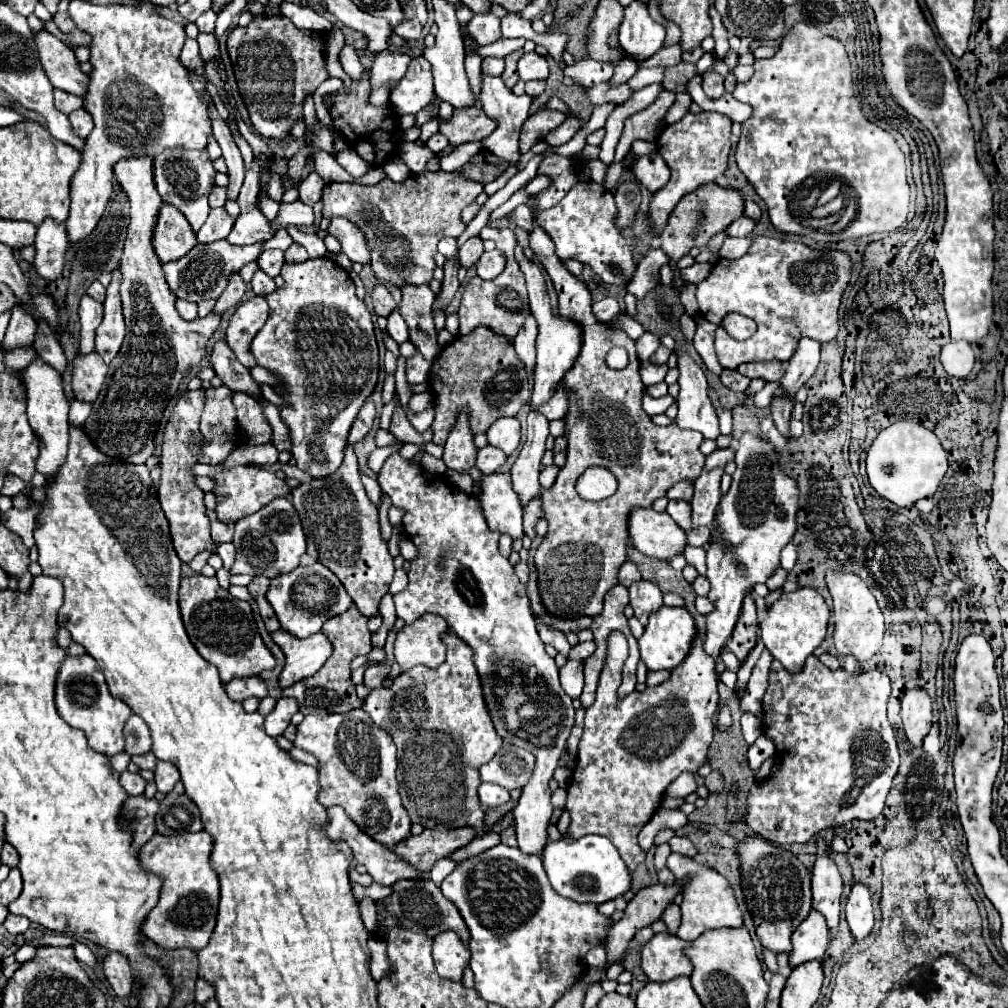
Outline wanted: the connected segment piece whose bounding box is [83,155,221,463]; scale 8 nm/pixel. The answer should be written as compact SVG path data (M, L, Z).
M123 157L115 163L113 171L131 205L131 223L127 229L125 253L121 257L119 287L127 333L121 351L109 363L109 375L83 429L101 453L123 463L145 463L145 459L153 455L153 439L163 409L177 393L177 387L185 379L187 371L197 367L203 359L205 345L217 329L221 315L209 313L203 319L197 317L193 321L185 321L175 309L177 299L165 281L161 261L151 243L163 203L153 185L151 157Z

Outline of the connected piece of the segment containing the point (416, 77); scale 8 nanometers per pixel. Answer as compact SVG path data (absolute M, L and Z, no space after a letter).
M415 57L405 77L391 91L391 105L399 115L405 115L405 113L415 115L423 107L427 107L433 97L435 93L433 93L431 65L429 61L425 61L425 57Z

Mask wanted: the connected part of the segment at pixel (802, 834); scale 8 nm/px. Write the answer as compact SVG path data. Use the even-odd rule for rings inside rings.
M809 655L803 669L799 673L789 673L779 661L773 661L771 671L769 671L769 687L767 693L763 697L763 735L769 737L775 743L775 757L781 763L779 771L763 781L759 781L755 787L749 789L747 795L747 803L741 809L739 821L743 821L753 833L769 839L775 845L789 845L789 843L807 843L811 837L815 837L819 831L829 829L829 827L841 827L845 823L851 823L853 819L875 819L877 815L881 815L883 807L885 807L885 797L891 789L891 781L897 773L899 767L899 751L897 751L897 741L895 741L895 733L887 721L887 699L891 693L891 681L885 673L881 671L867 671L861 675L849 675L845 669L837 669L831 671L827 669L815 655Z

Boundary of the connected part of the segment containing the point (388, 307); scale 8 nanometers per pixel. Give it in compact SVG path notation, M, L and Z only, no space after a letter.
M377 285L373 289L373 307L375 307L375 313L381 317L389 317L389 313L393 313L397 309L391 293L383 285Z

